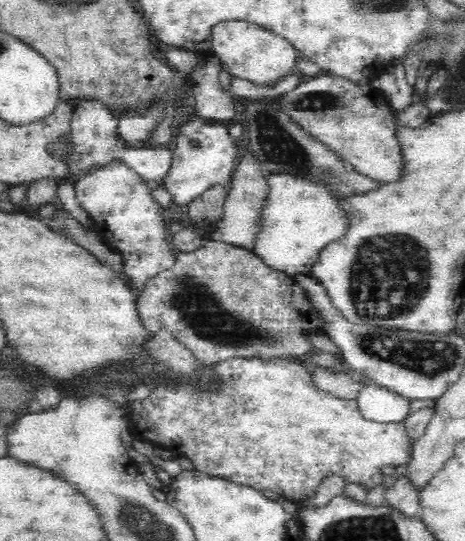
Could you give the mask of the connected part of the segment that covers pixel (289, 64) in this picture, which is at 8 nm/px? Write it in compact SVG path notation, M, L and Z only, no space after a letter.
M225 20L213 26L210 54L216 55L231 76L257 85L276 83L280 78L298 74L296 60L301 56L283 36L246 20Z

